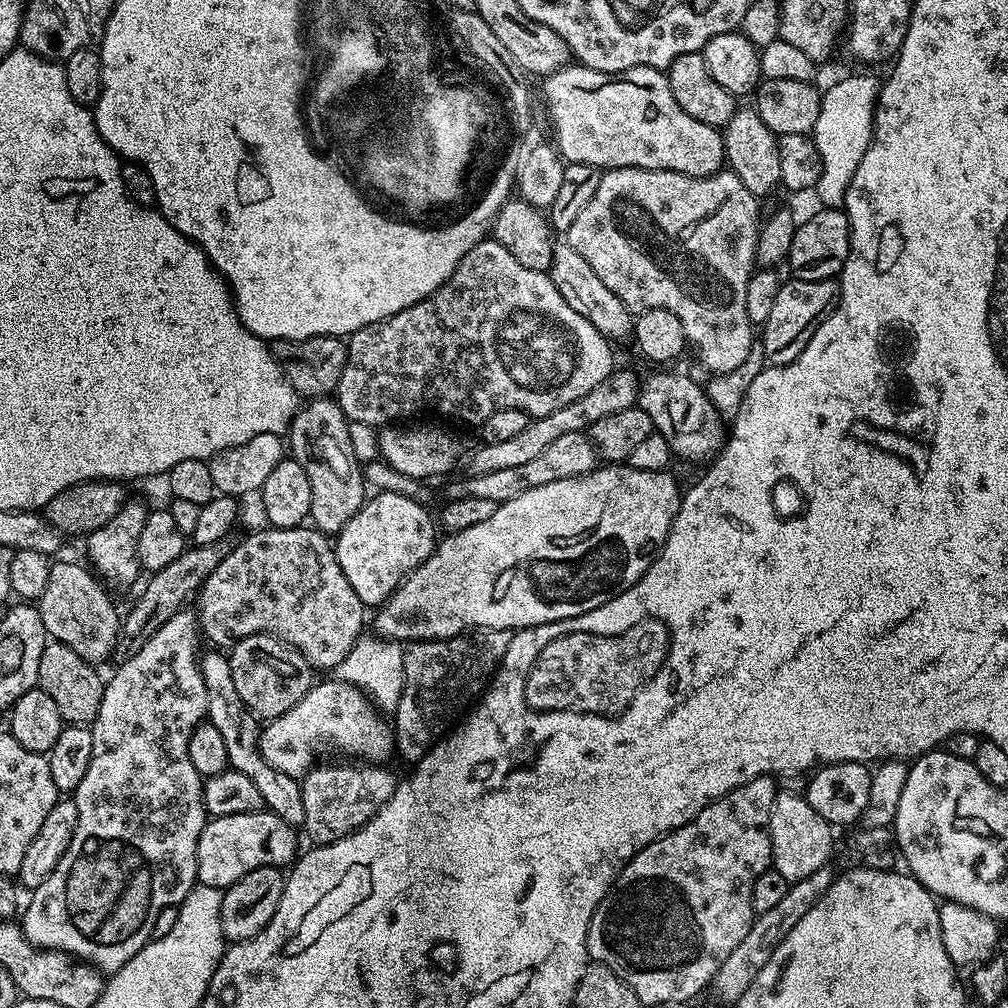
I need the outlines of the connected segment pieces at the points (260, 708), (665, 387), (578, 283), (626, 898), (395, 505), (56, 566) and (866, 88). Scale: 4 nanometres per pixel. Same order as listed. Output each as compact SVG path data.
M256 633L231 645L228 657L235 693L255 717L270 721L290 710L305 696L314 682L313 669L300 652L281 643L275 636Z
M666 370L657 371L639 385L637 407L650 415L653 429L666 438L673 455L688 462L711 461L726 442L726 428L723 419L708 398L705 389L684 374L668 374Z
M568 243L556 244L550 275L558 294L562 294L562 298L566 298L569 306L581 312L609 342L624 340L627 336L629 339L633 335L633 313L620 301L618 294L606 290L602 278L598 278L598 274L594 274L594 269L587 264L586 258L582 258L582 254L578 254L578 250L574 250Z
M759 776L734 790L730 790L724 796L719 796L713 804L707 804L690 823L684 824L681 828L674 828L666 835L658 837L653 844L648 844L633 860L629 860L616 873L612 887L604 895L599 906L592 911L586 934L589 957L595 963L609 968L618 978L622 978L622 982L626 982L626 986L630 986L630 990L634 990L634 994L639 998L641 1005L680 1004L683 1000L698 995L704 987L707 989L711 985L712 977L716 975L718 966L722 966L722 962L726 962L726 958L730 958L730 950L734 950L734 946L738 946L738 942L742 942L742 938L746 938L748 928L754 919L752 903L750 902L754 882L758 878L758 874L769 871L772 863L772 843L768 837L768 819L778 791L778 785L774 781L772 776Z
M377 491L375 495L373 500L365 499L358 514L334 536L338 566L366 606L379 606L388 600L419 564L432 557L438 543L433 513L431 516L419 499L400 492Z
M53 561L44 590L36 601L36 607L39 610L41 629L47 635L49 632L52 635L49 637L55 643L70 646L70 650L74 650L74 654L78 654L89 664L96 666L99 665L99 660L106 659L110 654L112 656L117 647L116 635L120 632L120 616L102 588L103 583L85 565L82 566L76 562Z
M848 76L837 84L823 89L818 110L818 122L814 129L814 141L820 156L820 173L814 187L814 195L826 208L840 208L844 202L844 191L862 162L862 154L872 141L876 118L878 80L872 76Z

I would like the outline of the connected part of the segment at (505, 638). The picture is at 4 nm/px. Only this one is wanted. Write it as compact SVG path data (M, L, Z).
M485 628L451 636L448 640L409 643L404 648L404 693L400 695L394 713L395 747L413 758L423 756L429 745L441 735L440 728L447 729L461 715L460 708L467 709L485 691L512 638L509 629Z

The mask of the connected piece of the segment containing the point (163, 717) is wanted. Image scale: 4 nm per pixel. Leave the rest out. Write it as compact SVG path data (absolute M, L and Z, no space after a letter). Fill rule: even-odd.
M181 610L174 613L170 619L163 621L159 625L160 628L137 652L133 651L127 659L120 665L112 676L112 681L104 684L104 693L100 699L98 712L95 720L90 725L92 734L92 749L90 750L90 760L86 766L86 772L82 778L82 782L78 782L74 793L74 803L76 806L76 825L74 826L74 834L72 841L68 843L68 849L62 854L62 858L56 864L52 875L47 877L48 896L52 900L43 901L43 915L49 921L56 921L59 928L66 926L76 926L82 922L88 922L90 918L94 918L98 912L106 912L108 906L128 906L128 900L140 910L148 914L148 906L152 906L152 896L154 896L154 904L160 913L178 906L186 898L186 894L197 883L196 878L196 843L200 837L206 823L205 817L200 817L200 784L202 784L201 776L196 773L194 766L188 757L188 734L189 731L196 727L205 719L208 703L206 702L206 686L202 682L200 674L200 666L198 663L198 651L196 652L196 636L198 640L198 617L195 611ZM120 866L124 866L124 872L130 874L130 878L118 878L120 876ZM106 884L112 884L112 888L124 888L124 896L110 896L110 890Z

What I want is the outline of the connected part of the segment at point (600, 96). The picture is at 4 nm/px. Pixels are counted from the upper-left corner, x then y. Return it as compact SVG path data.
M579 62L569 63L566 68L559 68L556 72L543 77L544 84L544 108L548 111L548 120L552 123L554 143L560 149L560 155L565 161L573 164L595 164L601 170L609 168L649 168L659 170L659 172L681 172L687 176L713 176L716 172L725 167L724 159L724 137L717 129L706 126L706 122L698 122L698 118L690 118L678 102L674 102L674 94L670 90L670 82L667 75L661 69L650 66L634 66L630 70L621 72L599 72L593 68L586 68Z

